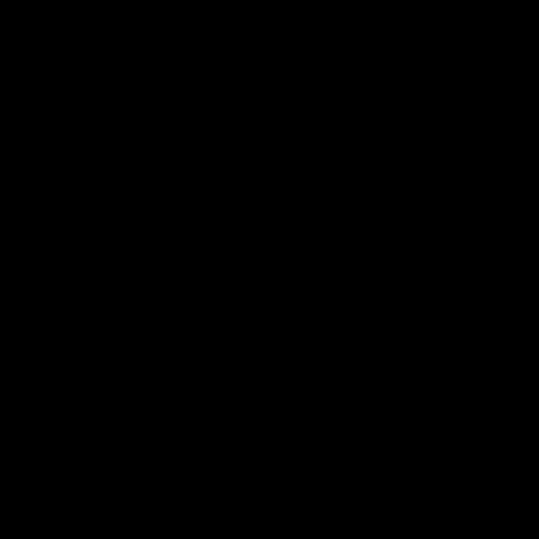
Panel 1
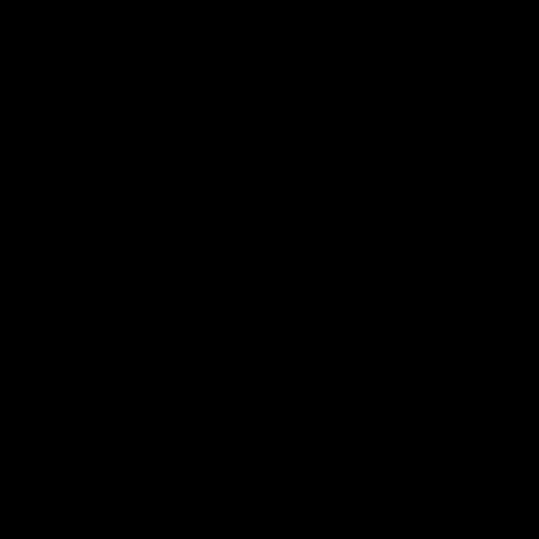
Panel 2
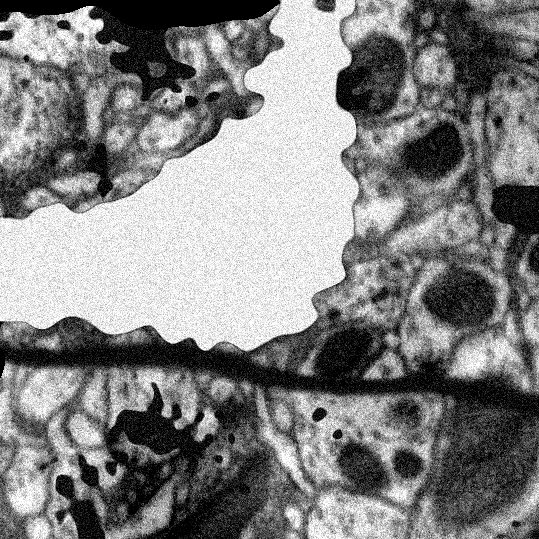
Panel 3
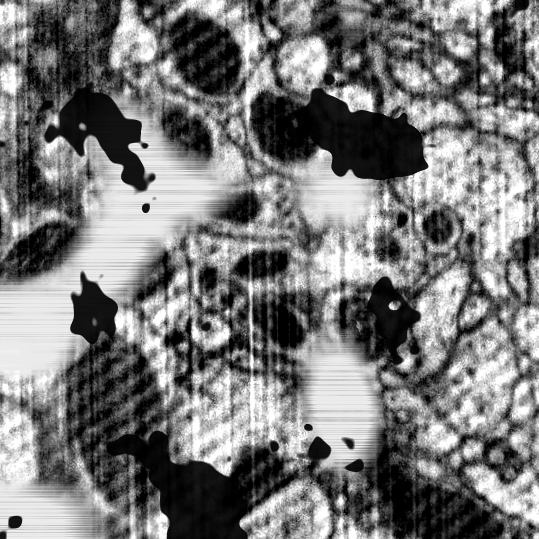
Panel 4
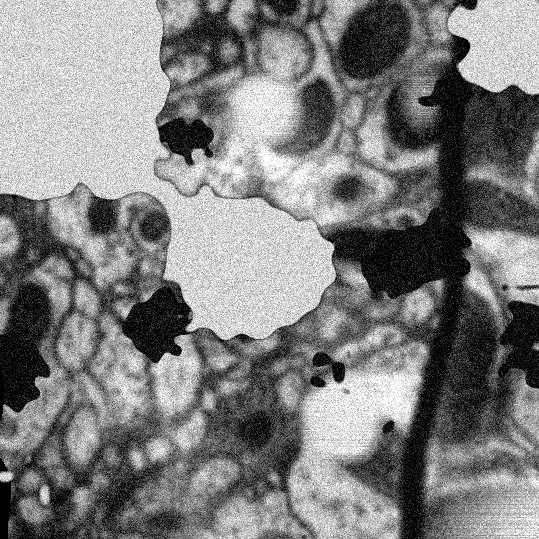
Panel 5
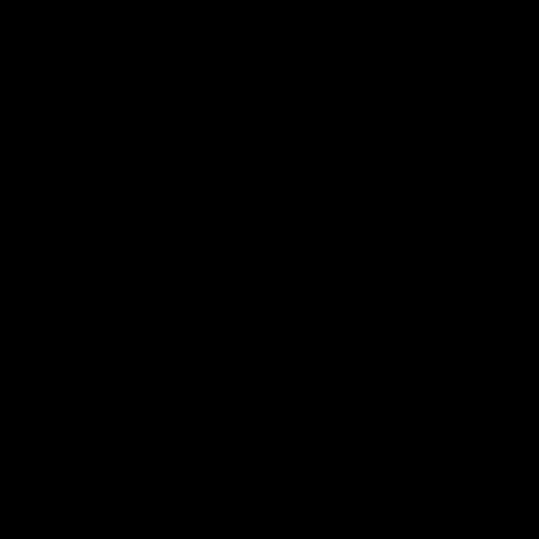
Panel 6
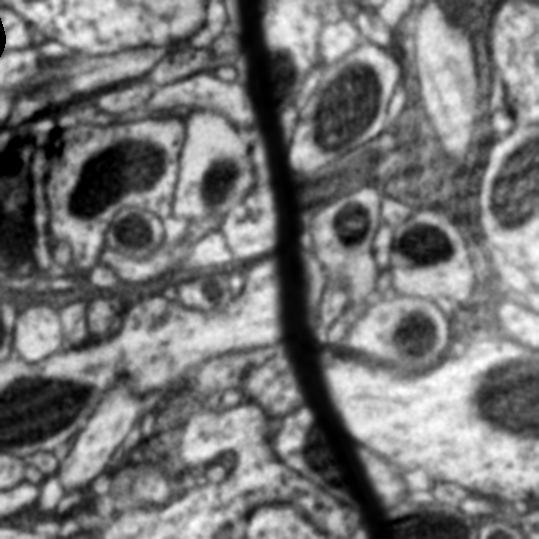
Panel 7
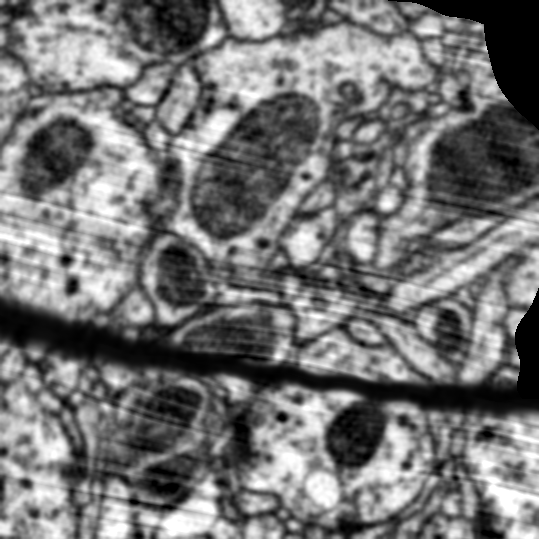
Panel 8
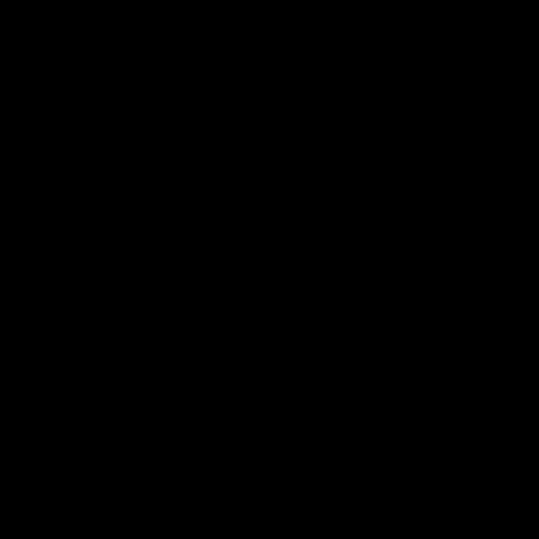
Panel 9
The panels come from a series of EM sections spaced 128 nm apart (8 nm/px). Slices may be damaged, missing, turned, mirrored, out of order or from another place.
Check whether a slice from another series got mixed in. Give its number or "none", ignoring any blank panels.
8

